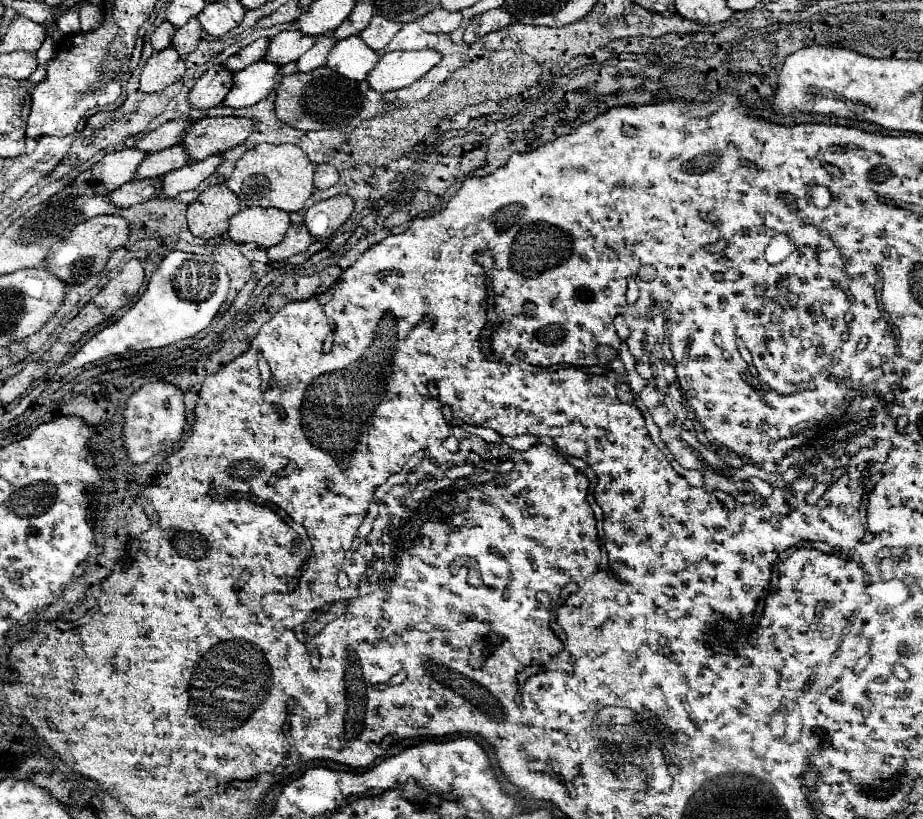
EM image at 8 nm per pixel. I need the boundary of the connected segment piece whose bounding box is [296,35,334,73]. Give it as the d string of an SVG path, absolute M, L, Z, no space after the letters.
M324 35L316 37L316 43L312 45L312 49L308 49L308 51L296 61L296 69L304 73L304 71L312 71L312 69L322 67L322 65L326 63L326 55L328 55L328 51L332 49L332 45L334 45L334 39L324 37Z

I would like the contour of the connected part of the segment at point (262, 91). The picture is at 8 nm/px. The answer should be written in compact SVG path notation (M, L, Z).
M260 61L256 65L250 65L248 69L234 73L232 89L228 91L222 105L234 109L256 105L272 91L276 73L278 73L278 65L272 65L268 61Z

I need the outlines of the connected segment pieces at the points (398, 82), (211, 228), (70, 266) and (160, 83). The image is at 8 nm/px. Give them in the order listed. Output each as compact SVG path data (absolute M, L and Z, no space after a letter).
M434 49L384 53L378 65L368 73L366 81L378 93L404 89L424 77L438 61L440 55Z
M208 187L188 205L188 227L196 237L212 239L228 231L228 219L240 209L238 197L226 187Z
M114 215L92 217L92 219L76 225L76 229L72 229L68 237L54 243L46 255L44 265L54 277L60 277L60 281L64 285L68 285L68 287L80 285L80 283L88 281L90 277L98 275L106 267L112 251L124 247L126 241L128 241L128 223L122 217L114 217Z
M166 47L154 53L140 73L140 89L144 93L160 93L168 85L180 81L186 73L186 65L174 47Z

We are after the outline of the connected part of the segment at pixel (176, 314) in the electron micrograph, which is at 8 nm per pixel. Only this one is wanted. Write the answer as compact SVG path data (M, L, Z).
M172 251L152 273L144 295L126 311L126 315L90 337L74 355L76 363L68 365L68 369L78 369L108 355L126 353L130 349L156 349L186 337L194 337L198 331L210 325L220 305L226 301L226 293L228 275L224 265L216 263L212 257Z

